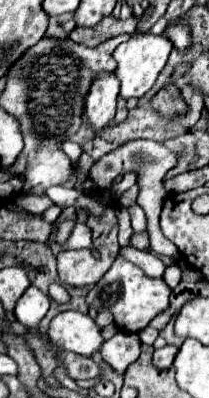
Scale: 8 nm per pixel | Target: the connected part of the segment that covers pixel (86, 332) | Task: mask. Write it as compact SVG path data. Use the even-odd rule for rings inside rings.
M63 311L55 315L49 325L47 337L59 349L73 351L85 357L99 351L103 343L101 329L89 315L83 315L79 311Z

